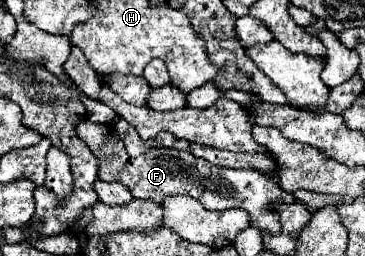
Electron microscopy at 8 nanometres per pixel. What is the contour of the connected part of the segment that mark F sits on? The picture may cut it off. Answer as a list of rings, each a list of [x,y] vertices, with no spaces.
[[[82,121],[78,127],[78,137],[90,147],[94,157],[100,163],[98,177],[102,181],[120,181],[124,183],[134,197],[138,199],[150,199],[158,205],[172,195],[190,195],[198,199],[204,209],[230,209],[240,207],[250,213],[252,227],[256,227],[262,233],[278,233],[280,229],[280,217],[276,211],[272,211],[272,205],[276,203],[294,203],[296,199],[282,191],[272,179],[258,173],[256,169],[226,169],[210,165],[204,159],[194,157],[188,151],[178,149],[160,149],[148,151],[140,157],[130,157],[122,145],[122,139],[118,133],[114,133],[114,125],[100,125],[92,121]]]

